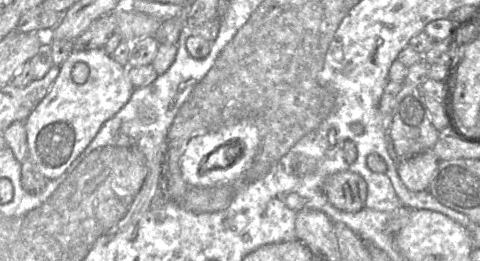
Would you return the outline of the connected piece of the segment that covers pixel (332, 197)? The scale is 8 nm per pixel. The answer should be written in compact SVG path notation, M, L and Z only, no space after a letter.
M334 173L327 177L323 189L329 202L341 211L357 212L365 207L367 184L356 173Z

